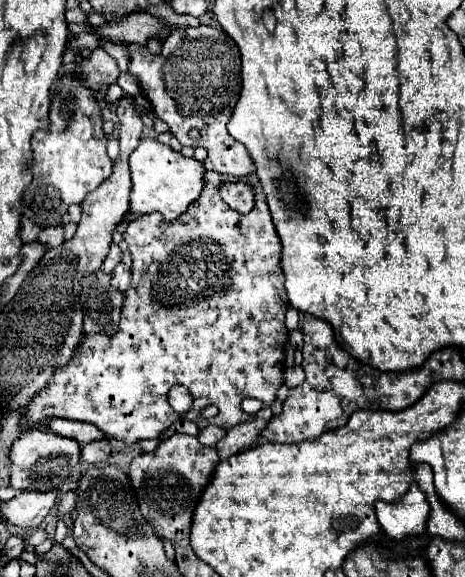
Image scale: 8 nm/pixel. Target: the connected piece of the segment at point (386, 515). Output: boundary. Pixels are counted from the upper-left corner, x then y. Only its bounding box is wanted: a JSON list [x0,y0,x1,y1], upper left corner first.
[375,482,429,542]

